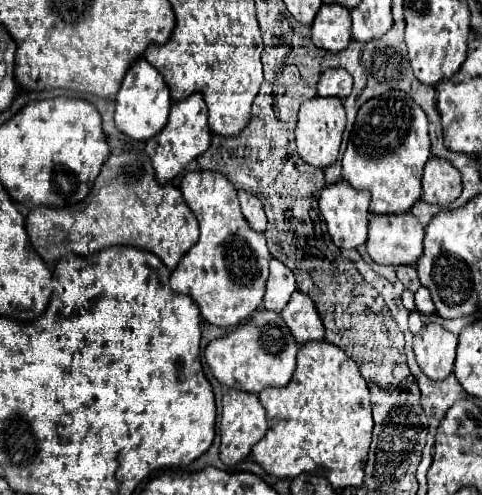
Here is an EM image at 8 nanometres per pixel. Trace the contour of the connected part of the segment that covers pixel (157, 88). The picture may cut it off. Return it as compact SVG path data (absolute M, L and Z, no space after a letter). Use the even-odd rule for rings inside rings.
M141 57L129 67L123 85L115 97L115 103L117 103L115 109L117 129L137 141L147 141L165 127L171 109L171 93L167 91L167 83L163 83L163 75L159 75L159 71L151 67L151 63L147 63L145 57Z

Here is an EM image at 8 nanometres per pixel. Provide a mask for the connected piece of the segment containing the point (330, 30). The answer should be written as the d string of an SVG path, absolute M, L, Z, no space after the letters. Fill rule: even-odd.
M323 5L311 25L311 39L315 47L337 53L351 41L351 15L343 5Z

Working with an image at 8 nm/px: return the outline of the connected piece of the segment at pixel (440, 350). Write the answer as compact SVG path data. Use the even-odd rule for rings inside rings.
M429 323L413 337L413 351L421 371L429 379L445 379L453 371L457 335L441 327L439 323Z

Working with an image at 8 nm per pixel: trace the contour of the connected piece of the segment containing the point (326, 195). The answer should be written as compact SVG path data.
M345 181L327 185L319 197L319 211L327 223L327 231L339 249L357 249L367 241L367 219L369 219L369 193L355 191Z

